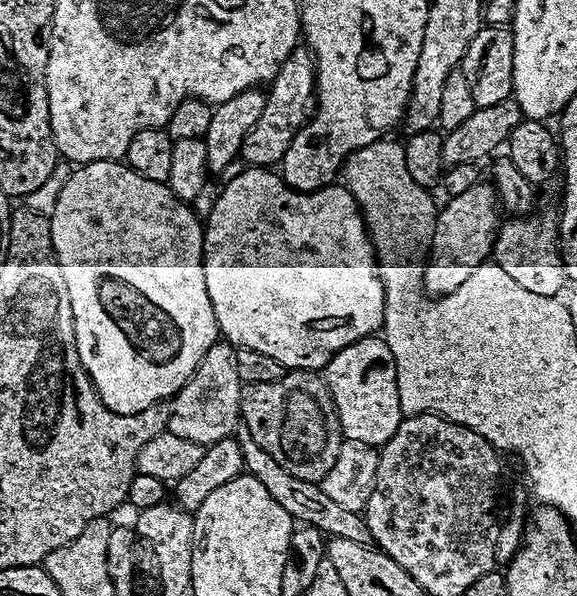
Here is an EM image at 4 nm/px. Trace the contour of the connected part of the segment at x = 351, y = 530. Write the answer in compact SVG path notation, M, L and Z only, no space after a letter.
M237 428L234 436L242 447L247 476L258 479L258 483L262 483L262 487L270 491L270 496L280 506L286 507L286 511L293 519L306 525L313 525L317 531L329 538L351 539L352 542L363 545L373 544L368 525L361 514L350 511L347 507L341 507L339 503L334 503L334 499L328 498L326 491L322 491L317 482L298 479L298 475L290 475L290 471L278 467L278 463L274 463L274 459L270 459L270 455L266 455L266 451L258 447L258 443L254 443L248 429Z

